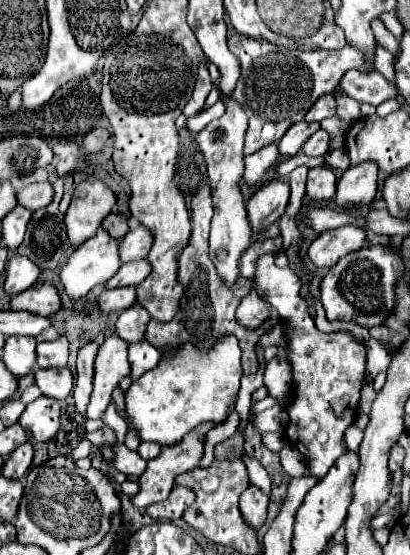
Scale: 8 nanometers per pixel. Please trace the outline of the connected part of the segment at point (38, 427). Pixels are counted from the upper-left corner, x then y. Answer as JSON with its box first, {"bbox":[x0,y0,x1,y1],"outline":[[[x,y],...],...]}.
{"bbox":[19,397,59,443],"outline":[[[39,397],[37,401],[29,403],[19,417],[19,425],[27,431],[31,443],[47,443],[59,431],[59,403],[49,397]]]}

